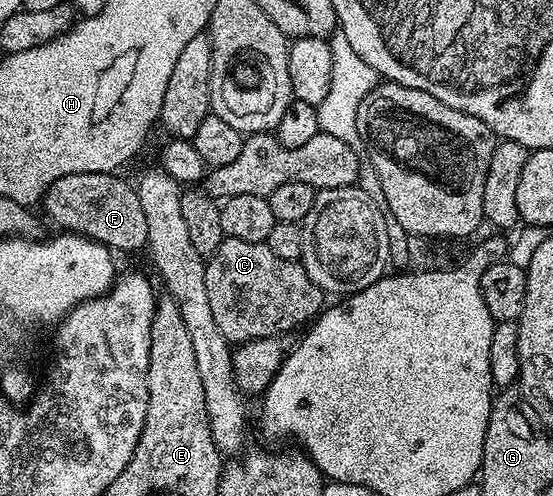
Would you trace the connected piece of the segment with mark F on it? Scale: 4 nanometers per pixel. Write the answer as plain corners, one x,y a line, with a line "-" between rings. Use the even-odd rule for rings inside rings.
115,173
65,175
47,188
41,209
60,225
60,230
88,237
112,251
120,249
123,253
131,253
134,249
142,250
147,244
149,223
141,207
139,190

